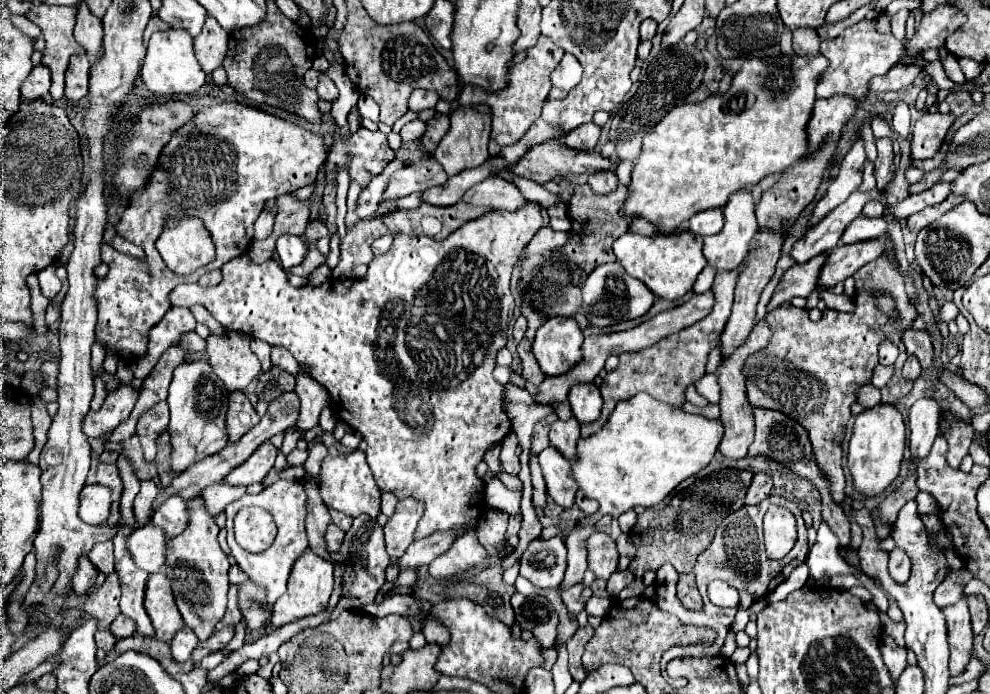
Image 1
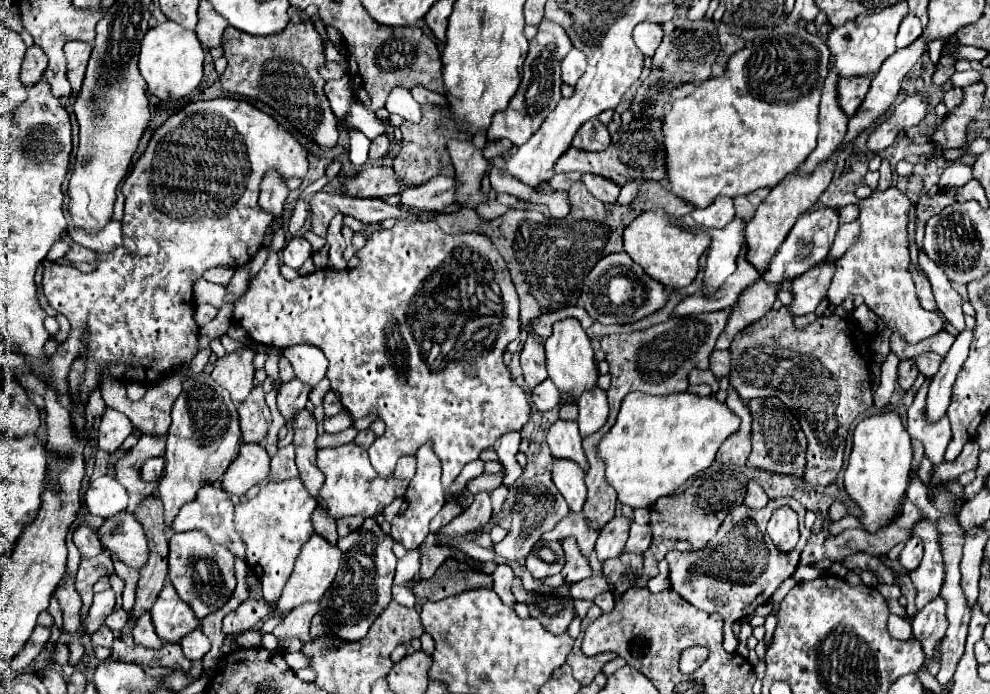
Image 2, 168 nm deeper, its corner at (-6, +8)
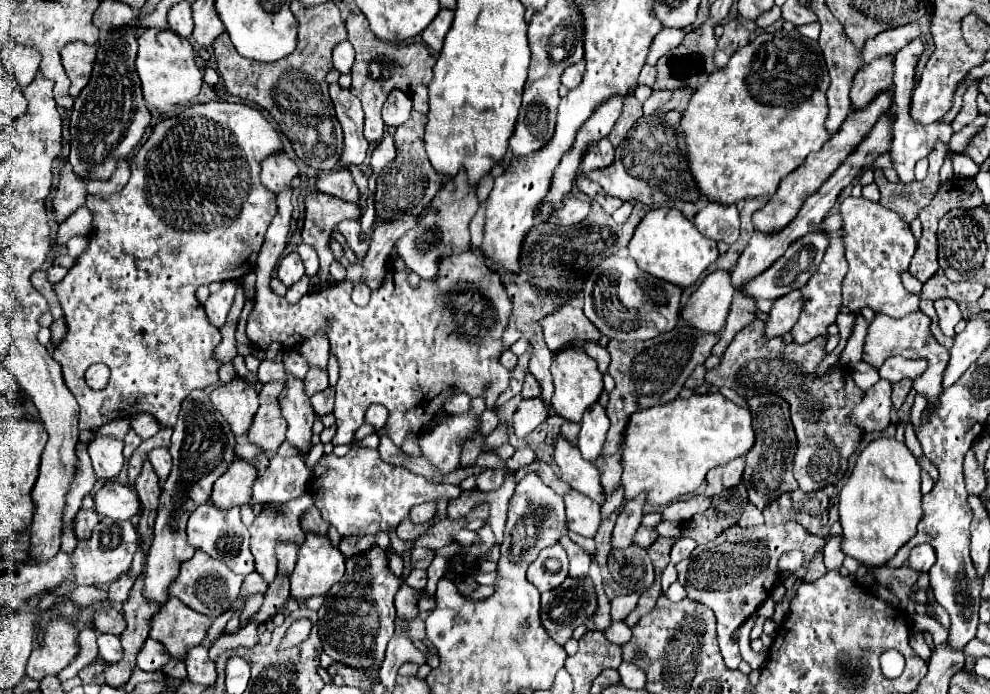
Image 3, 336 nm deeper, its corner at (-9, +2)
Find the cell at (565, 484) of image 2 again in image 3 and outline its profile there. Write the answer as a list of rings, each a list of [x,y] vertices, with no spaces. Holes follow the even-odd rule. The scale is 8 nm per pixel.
[[[578,490],[566,492],[564,502],[568,528],[586,538],[594,538],[600,526],[600,506],[596,502],[590,502],[590,498],[586,498],[584,494],[578,494]]]

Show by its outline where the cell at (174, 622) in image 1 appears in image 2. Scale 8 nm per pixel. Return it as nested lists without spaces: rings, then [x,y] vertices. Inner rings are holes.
[[[169,580],[163,586],[155,606],[151,608],[151,620],[157,636],[165,642],[179,642],[199,626],[195,612],[187,608],[187,602],[179,600],[179,594],[175,588],[171,588]]]

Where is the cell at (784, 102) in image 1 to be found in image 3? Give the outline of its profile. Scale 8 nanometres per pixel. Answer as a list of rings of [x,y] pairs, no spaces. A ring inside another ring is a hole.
[[[796,28],[792,32],[760,34],[748,46],[736,50],[726,68],[710,74],[694,92],[680,120],[690,174],[694,174],[702,198],[724,206],[756,196],[770,198],[778,190],[780,180],[796,170],[810,152],[818,152],[830,138],[824,128],[828,116],[828,82],[830,78],[818,42],[802,36]]]

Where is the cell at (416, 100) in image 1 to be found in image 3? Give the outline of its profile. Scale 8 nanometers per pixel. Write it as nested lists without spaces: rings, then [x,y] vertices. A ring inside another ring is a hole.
[[[418,86],[412,94],[412,102],[414,102],[414,110],[426,114],[428,112],[428,88],[426,86]]]

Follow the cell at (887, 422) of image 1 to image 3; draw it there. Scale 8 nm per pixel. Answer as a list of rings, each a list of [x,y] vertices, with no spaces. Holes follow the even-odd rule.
[[[876,438],[858,456],[856,466],[840,492],[840,524],[842,524],[842,550],[846,556],[860,560],[864,566],[884,566],[900,546],[904,546],[914,534],[916,524],[922,518],[920,506],[920,464],[904,442],[896,438]]]

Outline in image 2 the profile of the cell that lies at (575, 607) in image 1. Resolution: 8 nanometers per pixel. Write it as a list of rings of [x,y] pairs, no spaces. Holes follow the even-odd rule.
[[[565,538],[561,544],[565,550],[565,566],[561,570],[563,580],[565,582],[579,582],[583,578],[589,578],[591,576],[589,560],[581,554],[575,538]]]

